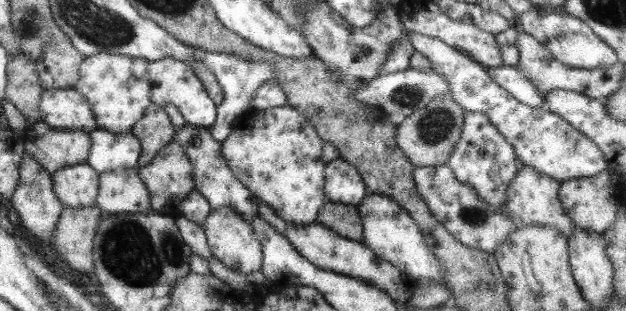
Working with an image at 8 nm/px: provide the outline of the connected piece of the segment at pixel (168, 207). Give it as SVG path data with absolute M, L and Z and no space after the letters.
M177 141L164 145L151 164L138 169L138 176L147 186L152 210L158 214L178 215L182 201L194 190L194 168L183 146Z

